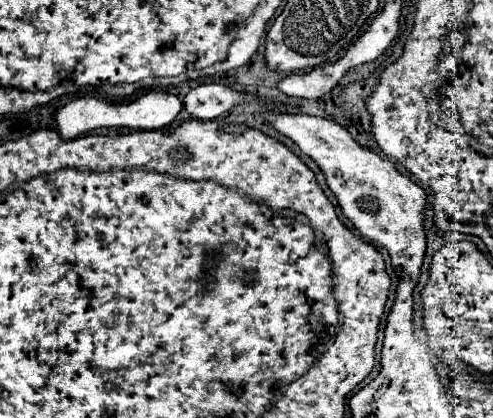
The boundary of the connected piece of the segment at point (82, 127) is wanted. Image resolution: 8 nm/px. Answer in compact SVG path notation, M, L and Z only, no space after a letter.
M146 92L144 96L140 96L138 100L130 102L130 104L110 104L98 98L78 98L68 102L64 108L60 108L56 122L58 122L58 132L64 140L70 138L78 138L82 134L88 134L96 128L110 128L110 126L126 126L126 128L134 128L134 130L152 130L152 128L164 128L170 122L174 122L174 118L178 116L178 112L182 110L182 102L178 100L178 96L168 94L168 92Z

